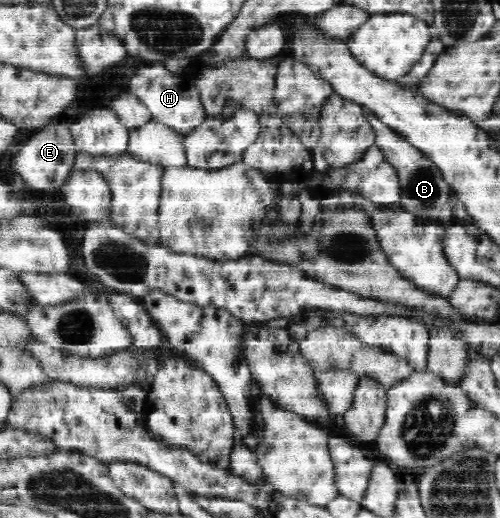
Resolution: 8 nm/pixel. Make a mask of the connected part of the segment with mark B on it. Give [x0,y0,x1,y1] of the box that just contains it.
[364,110,467,223]

